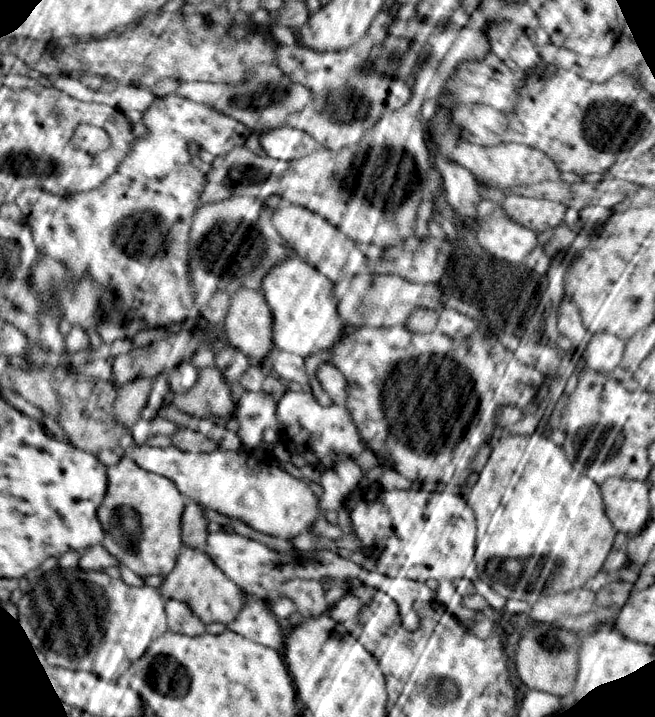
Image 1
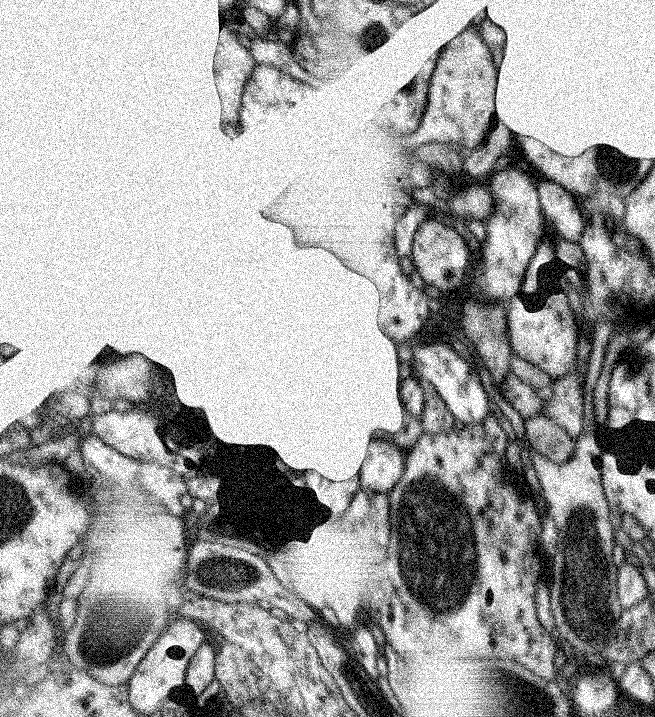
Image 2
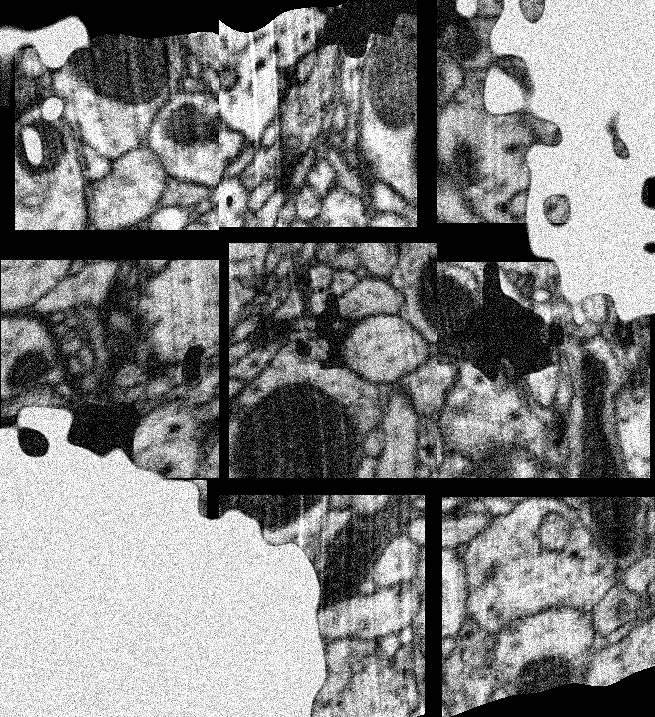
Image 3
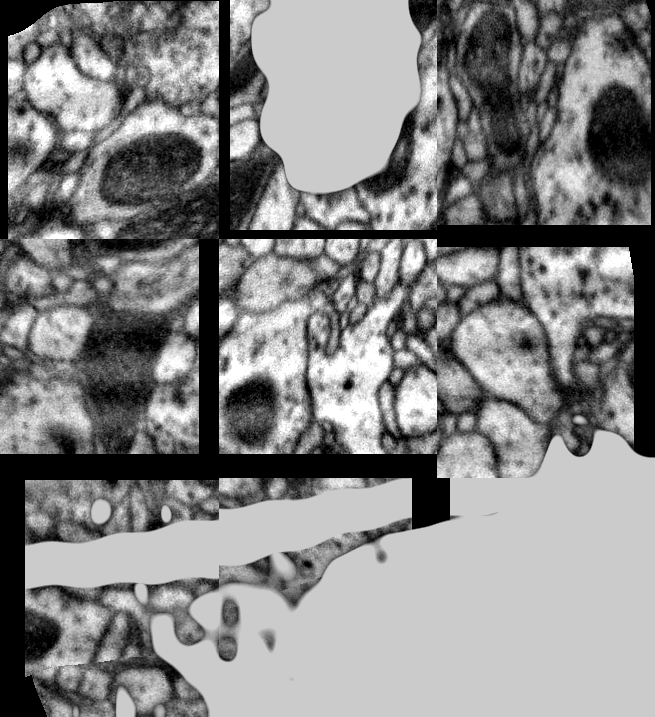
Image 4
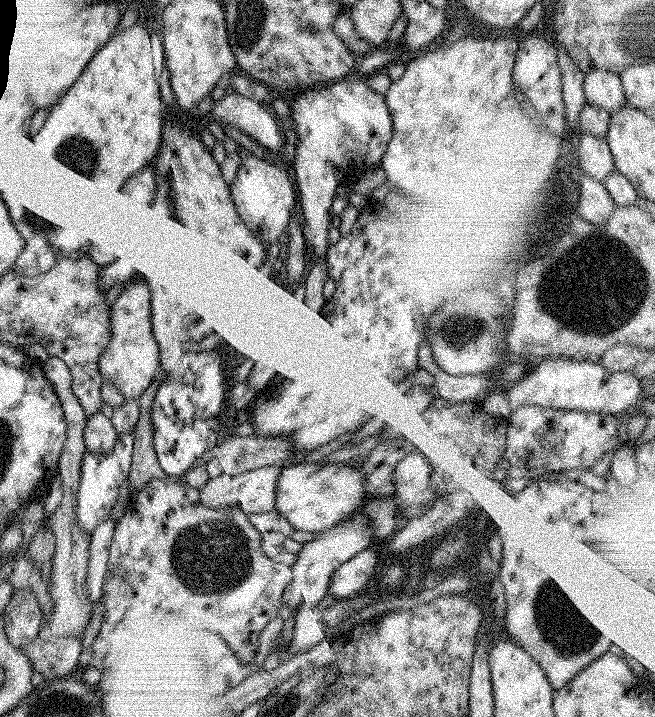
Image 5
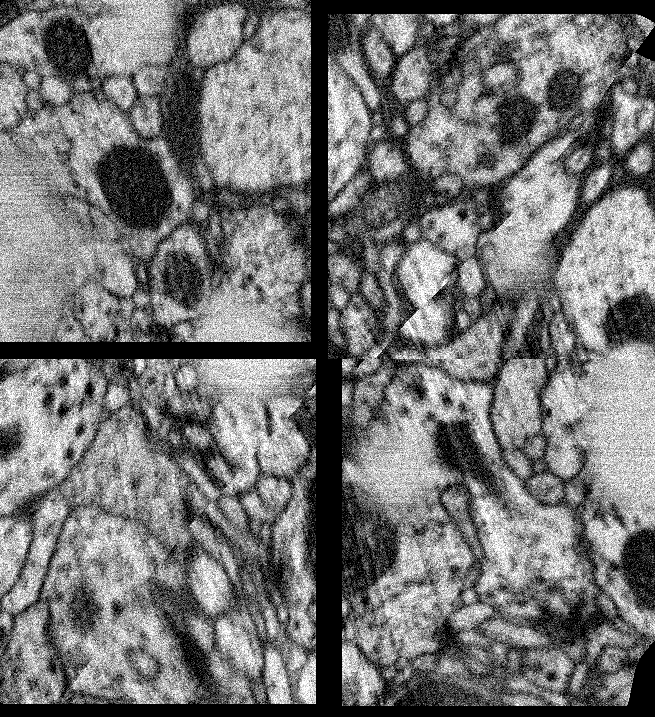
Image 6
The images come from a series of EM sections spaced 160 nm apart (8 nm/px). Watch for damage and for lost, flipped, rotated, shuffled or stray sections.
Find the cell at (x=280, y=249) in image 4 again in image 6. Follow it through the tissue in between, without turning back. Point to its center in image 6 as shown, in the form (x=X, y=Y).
(x=237, y=427)

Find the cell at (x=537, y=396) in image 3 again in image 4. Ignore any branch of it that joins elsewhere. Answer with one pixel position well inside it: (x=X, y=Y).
(x=240, y=139)

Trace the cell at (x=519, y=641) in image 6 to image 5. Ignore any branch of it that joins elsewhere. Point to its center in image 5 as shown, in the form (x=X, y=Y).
(x=100, y=543)

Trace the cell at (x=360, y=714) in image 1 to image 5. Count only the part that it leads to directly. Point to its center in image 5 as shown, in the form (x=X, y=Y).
(x=193, y=34)

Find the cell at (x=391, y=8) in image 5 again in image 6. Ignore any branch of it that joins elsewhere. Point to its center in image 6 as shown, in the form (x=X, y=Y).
(x=410, y=80)

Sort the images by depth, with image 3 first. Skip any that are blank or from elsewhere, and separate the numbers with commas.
3, 1, 4, 2, 5, 6

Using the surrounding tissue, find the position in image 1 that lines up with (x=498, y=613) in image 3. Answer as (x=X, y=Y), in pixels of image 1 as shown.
(x=550, y=170)

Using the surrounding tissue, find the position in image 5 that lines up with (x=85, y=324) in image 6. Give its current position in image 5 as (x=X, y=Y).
(x=579, y=463)

